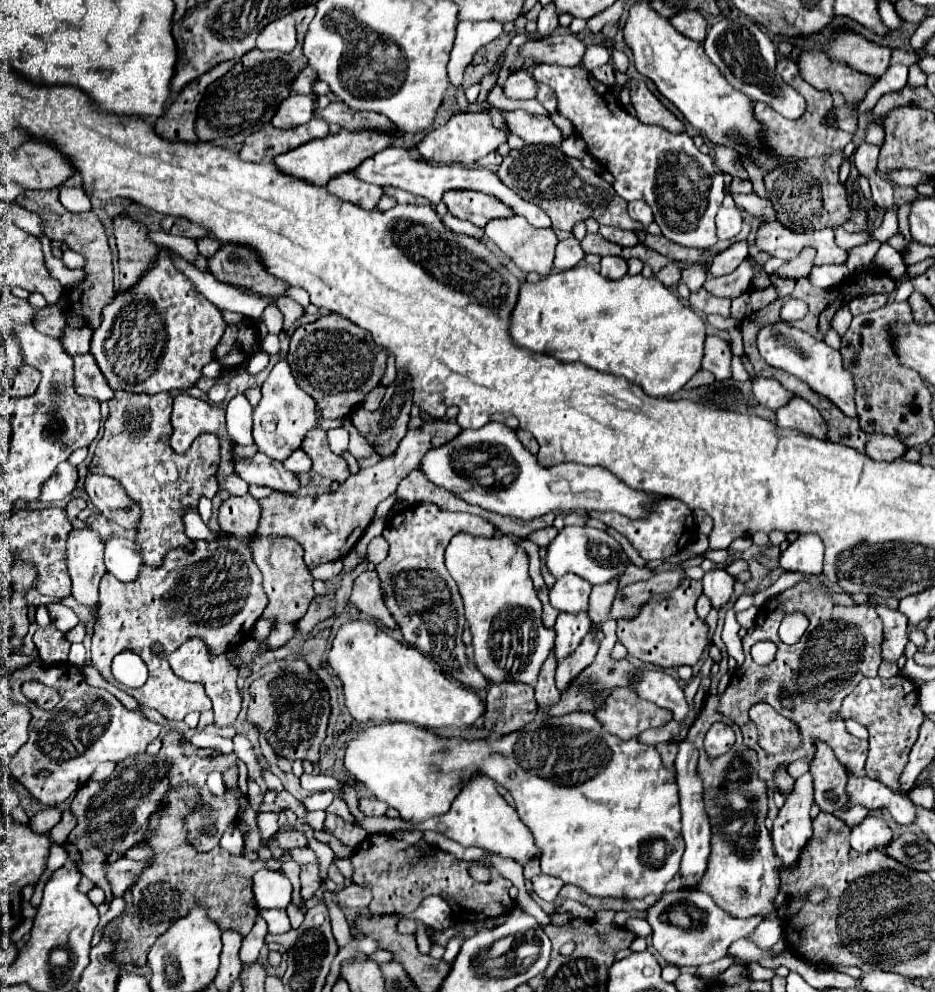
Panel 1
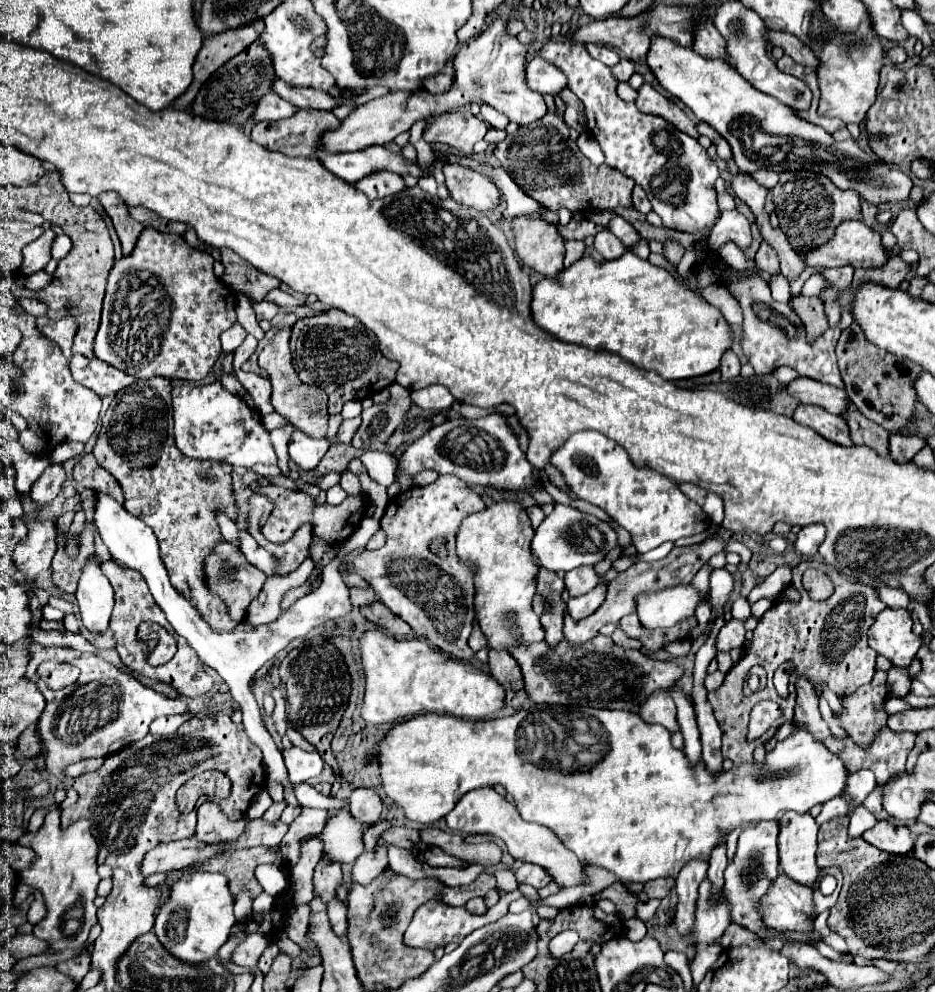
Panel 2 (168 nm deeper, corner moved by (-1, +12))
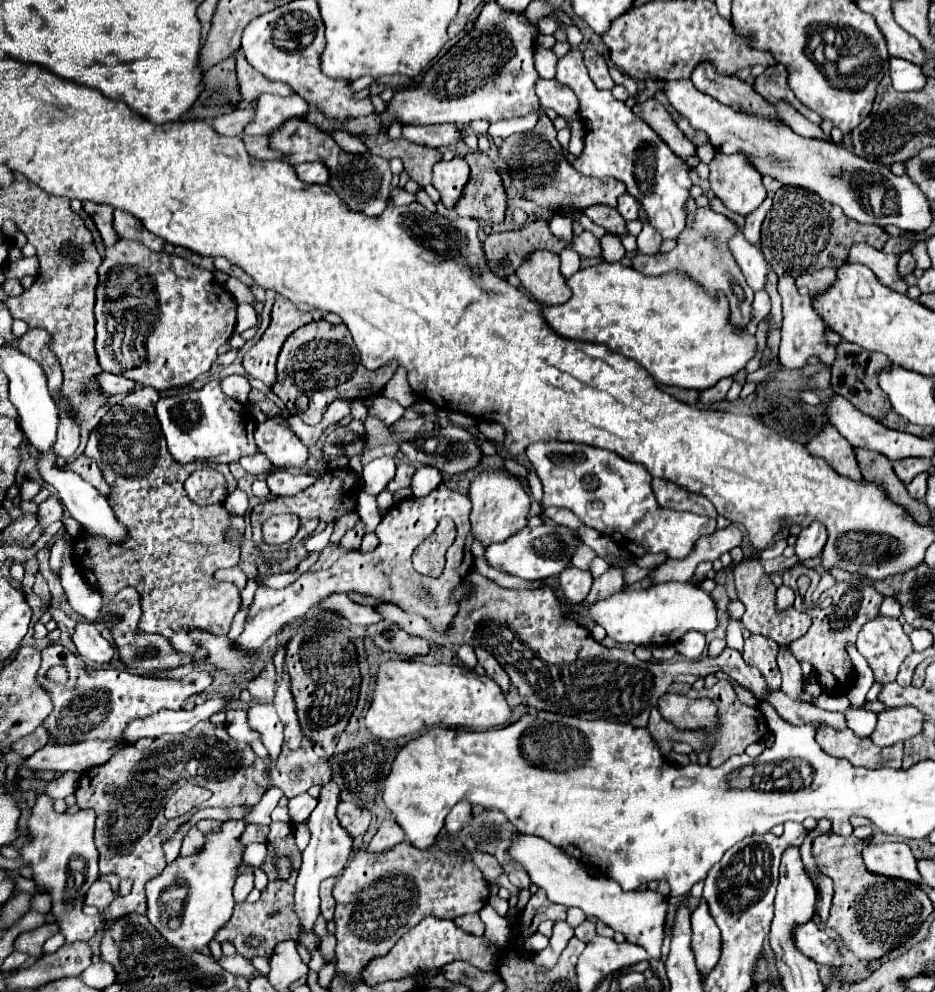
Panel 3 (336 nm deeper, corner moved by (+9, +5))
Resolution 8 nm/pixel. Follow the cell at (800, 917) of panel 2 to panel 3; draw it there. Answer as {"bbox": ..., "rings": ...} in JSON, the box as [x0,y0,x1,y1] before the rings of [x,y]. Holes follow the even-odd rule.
{"bbox":[793,920,841,966],"rings":[[[813,920],[793,928],[793,942],[801,954],[809,956],[817,964],[841,966],[837,944],[833,942],[833,938],[829,938],[827,932],[817,928],[817,924]]]}

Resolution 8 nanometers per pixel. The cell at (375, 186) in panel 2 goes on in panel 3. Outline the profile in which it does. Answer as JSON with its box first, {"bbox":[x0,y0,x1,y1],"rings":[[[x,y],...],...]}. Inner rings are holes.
{"bbox":[389,188,415,206],"rings":[[[391,188],[389,200],[391,200],[393,204],[397,204],[397,206],[405,206],[405,204],[415,202],[415,196],[409,194],[409,192],[405,192],[405,190],[401,190],[401,188]]]}

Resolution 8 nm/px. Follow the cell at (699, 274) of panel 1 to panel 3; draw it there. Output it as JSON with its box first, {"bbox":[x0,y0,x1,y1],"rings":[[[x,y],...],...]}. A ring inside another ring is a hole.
{"bbox":[637,219,663,256],"rings":[[[642,219],[643,230],[641,230],[641,234],[637,236],[637,252],[639,254],[645,254],[645,256],[655,256],[655,254],[661,254],[661,242],[663,242],[663,238],[661,238],[661,234],[657,234],[657,230],[653,230],[651,226],[649,226],[648,221],[644,221]]]}

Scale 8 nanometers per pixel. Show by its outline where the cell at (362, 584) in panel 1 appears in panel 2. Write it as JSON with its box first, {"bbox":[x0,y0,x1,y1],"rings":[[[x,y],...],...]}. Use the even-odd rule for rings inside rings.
{"bbox":[361,601,413,639],"rings":[[[377,601],[373,605],[367,605],[367,607],[361,607],[361,615],[365,619],[369,619],[371,623],[375,623],[377,627],[385,629],[387,633],[399,637],[399,639],[403,639],[407,635],[413,635],[411,627],[403,619],[399,619],[395,613],[391,613],[381,601]]]}

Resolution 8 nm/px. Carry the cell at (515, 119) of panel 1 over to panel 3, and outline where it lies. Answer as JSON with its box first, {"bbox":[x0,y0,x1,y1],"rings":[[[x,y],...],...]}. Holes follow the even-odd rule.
{"bbox":[381,2,539,130],"rings":[[[487,2],[475,20],[475,26],[465,34],[445,56],[423,76],[419,88],[399,90],[387,102],[387,110],[381,112],[381,130],[389,130],[391,122],[429,126],[429,124],[469,124],[473,120],[511,120],[539,112],[539,98],[535,96],[533,84],[539,78],[533,66],[533,44],[537,28],[529,26],[523,14],[505,12],[497,2]],[[491,66],[491,74],[483,72]],[[461,82],[483,82],[469,94],[461,94]]]}

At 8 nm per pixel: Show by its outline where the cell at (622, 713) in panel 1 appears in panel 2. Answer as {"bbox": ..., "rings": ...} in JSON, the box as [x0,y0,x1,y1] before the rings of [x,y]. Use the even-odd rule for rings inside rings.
{"bbox":[639,689,679,733],"rings":[[[657,689],[651,697],[647,697],[643,707],[639,709],[639,715],[647,723],[659,723],[659,725],[667,727],[671,733],[675,733],[679,729],[677,719],[675,719],[675,701],[671,699],[669,691],[665,691],[665,689]]]}

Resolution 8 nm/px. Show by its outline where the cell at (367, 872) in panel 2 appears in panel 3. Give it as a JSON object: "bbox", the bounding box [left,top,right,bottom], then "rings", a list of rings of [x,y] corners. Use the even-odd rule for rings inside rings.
{"bbox":[365,818,405,852],"rings":[[[389,818],[381,824],[381,828],[371,838],[371,842],[367,844],[365,850],[367,852],[383,852],[383,850],[389,850],[403,840],[405,840],[405,834],[403,834],[401,826],[397,826],[397,822],[393,822],[393,818]]]}

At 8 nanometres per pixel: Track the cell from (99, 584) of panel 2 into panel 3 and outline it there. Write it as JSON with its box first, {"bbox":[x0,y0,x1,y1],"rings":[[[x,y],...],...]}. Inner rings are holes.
{"bbox":[71,620,113,664],"rings":[[[79,620],[71,638],[77,646],[77,652],[91,662],[109,664],[109,660],[113,658],[113,646],[105,638],[101,638],[101,632],[95,628],[93,622]]]}

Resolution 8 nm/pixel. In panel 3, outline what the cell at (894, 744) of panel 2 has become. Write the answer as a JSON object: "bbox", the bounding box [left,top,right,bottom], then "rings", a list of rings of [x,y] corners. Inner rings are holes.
{"bbox":[815,726,903,768],"rings":[[[821,726],[815,736],[817,744],[829,756],[847,758],[853,766],[863,768],[901,768],[903,742],[897,742],[887,748],[879,748],[871,738],[859,738],[853,730],[833,730],[831,726]]]}

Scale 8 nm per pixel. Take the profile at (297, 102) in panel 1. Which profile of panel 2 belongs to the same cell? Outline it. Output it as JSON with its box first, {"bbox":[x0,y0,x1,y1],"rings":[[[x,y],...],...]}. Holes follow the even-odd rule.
{"bbox":[251,93,297,123],"rings":[[[267,93],[267,95],[263,95],[263,99],[259,99],[259,107],[255,107],[255,115],[251,115],[251,119],[255,123],[277,121],[283,117],[291,117],[295,111],[297,111],[297,107],[293,107],[285,99],[277,97],[275,93]]]}

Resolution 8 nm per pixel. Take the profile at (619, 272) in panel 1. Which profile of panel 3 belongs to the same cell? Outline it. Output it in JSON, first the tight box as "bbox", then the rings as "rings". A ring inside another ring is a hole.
{"bbox":[571,232,601,258],"rings":[[[583,232],[579,238],[571,244],[573,250],[577,250],[583,258],[601,258],[601,242],[595,238],[593,232]]]}

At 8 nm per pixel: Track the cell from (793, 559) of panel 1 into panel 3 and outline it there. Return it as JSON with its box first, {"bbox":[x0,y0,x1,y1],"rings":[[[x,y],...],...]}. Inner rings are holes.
{"bbox":[795,522,827,560],"rings":[[[813,522],[811,526],[807,526],[799,532],[797,542],[795,542],[795,556],[799,560],[819,556],[823,546],[825,546],[825,538],[827,538],[825,526],[821,526],[819,522]]]}

